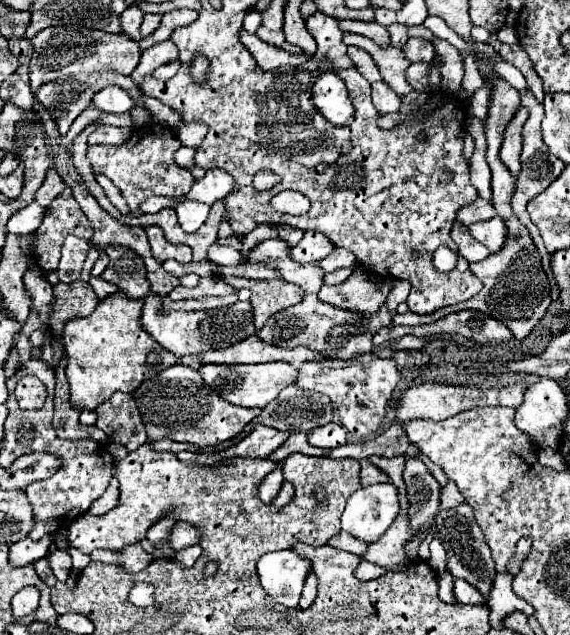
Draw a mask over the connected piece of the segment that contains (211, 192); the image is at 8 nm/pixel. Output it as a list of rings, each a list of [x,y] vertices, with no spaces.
[[[208,170],[206,176],[192,186],[188,198],[214,204],[216,200],[226,198],[232,192],[232,188],[234,188],[234,178],[226,170]]]

